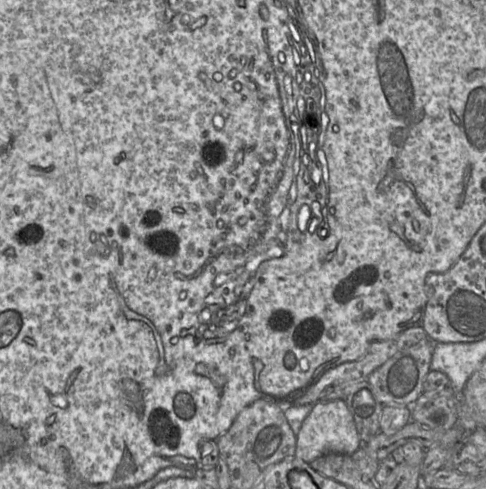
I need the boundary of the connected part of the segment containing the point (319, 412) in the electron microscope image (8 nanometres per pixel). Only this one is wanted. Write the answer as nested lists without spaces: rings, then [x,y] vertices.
[[[342,400],[316,402],[296,436],[295,458],[306,463],[326,454],[352,455],[362,446],[353,416]]]

